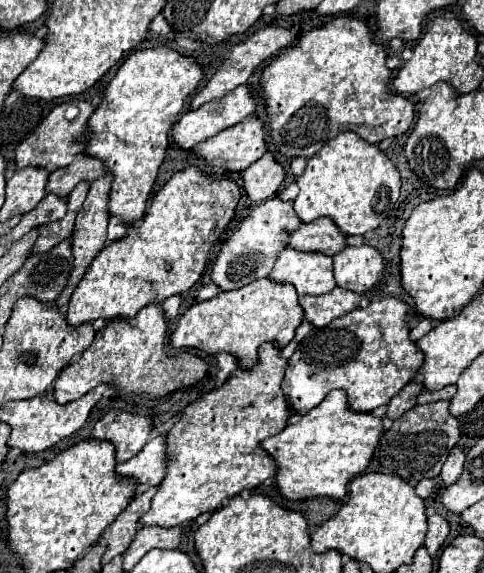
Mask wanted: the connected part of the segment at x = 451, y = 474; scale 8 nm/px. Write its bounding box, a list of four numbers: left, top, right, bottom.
[440,448,464,486]

